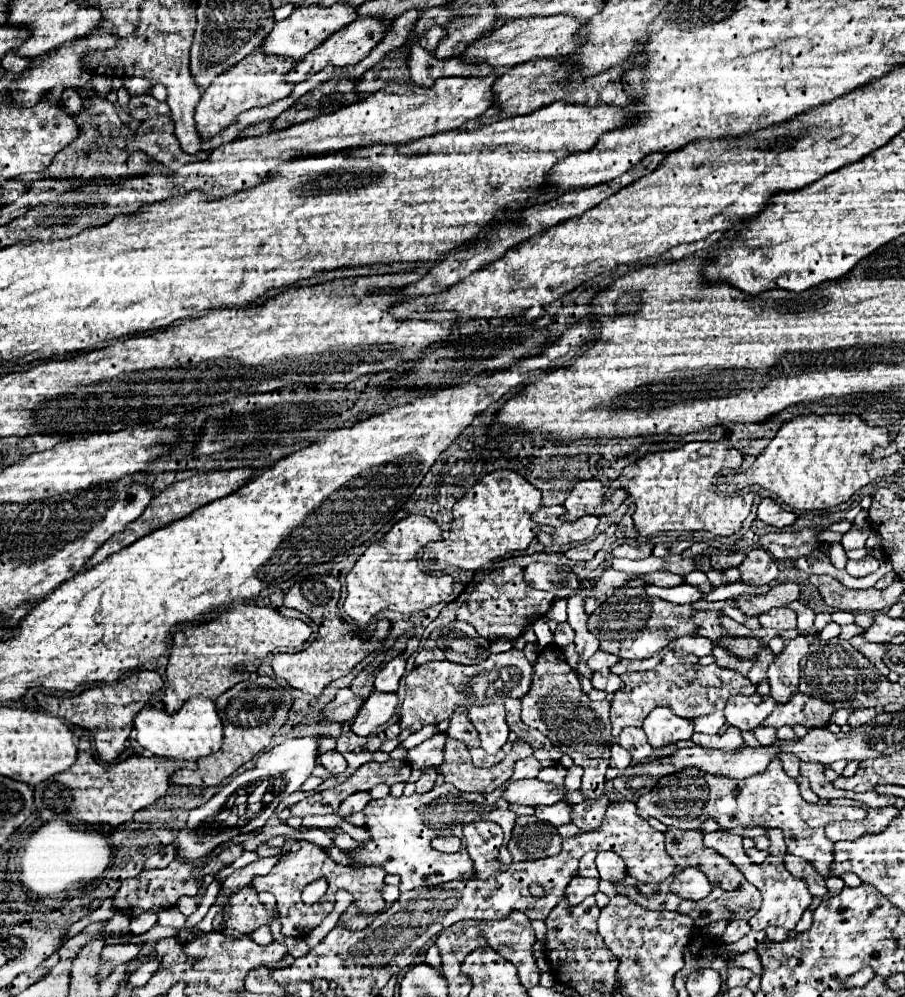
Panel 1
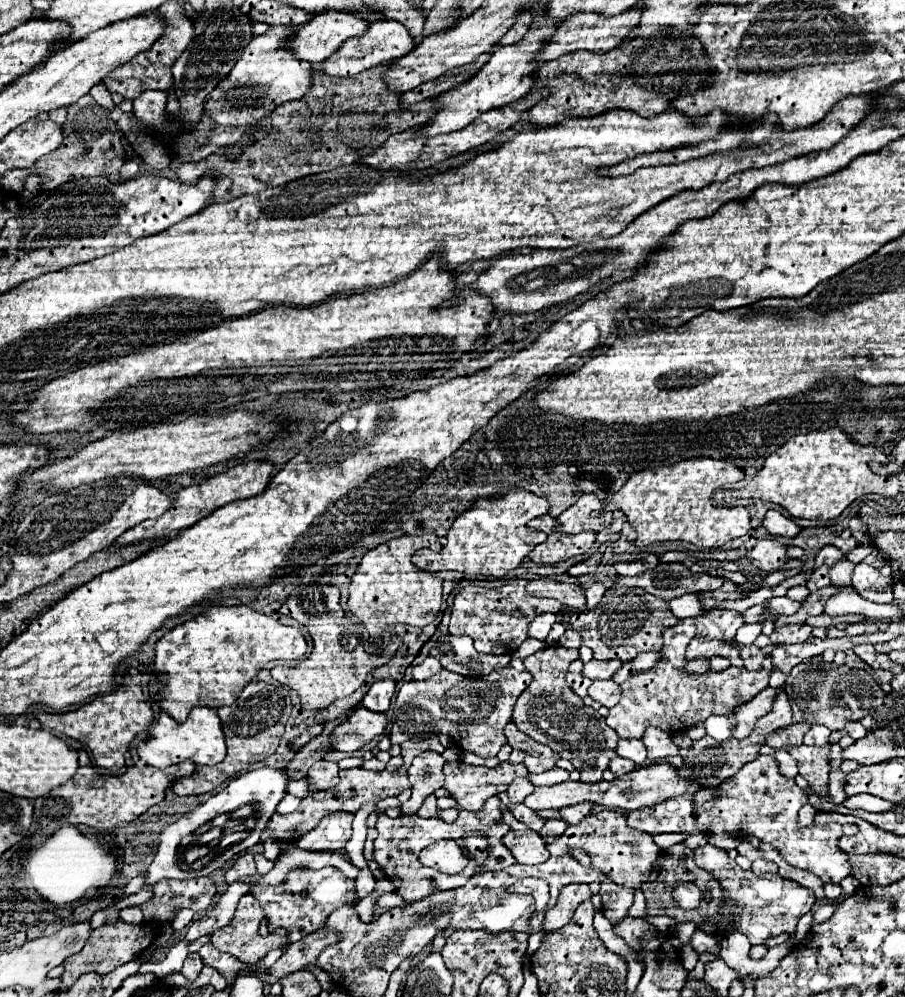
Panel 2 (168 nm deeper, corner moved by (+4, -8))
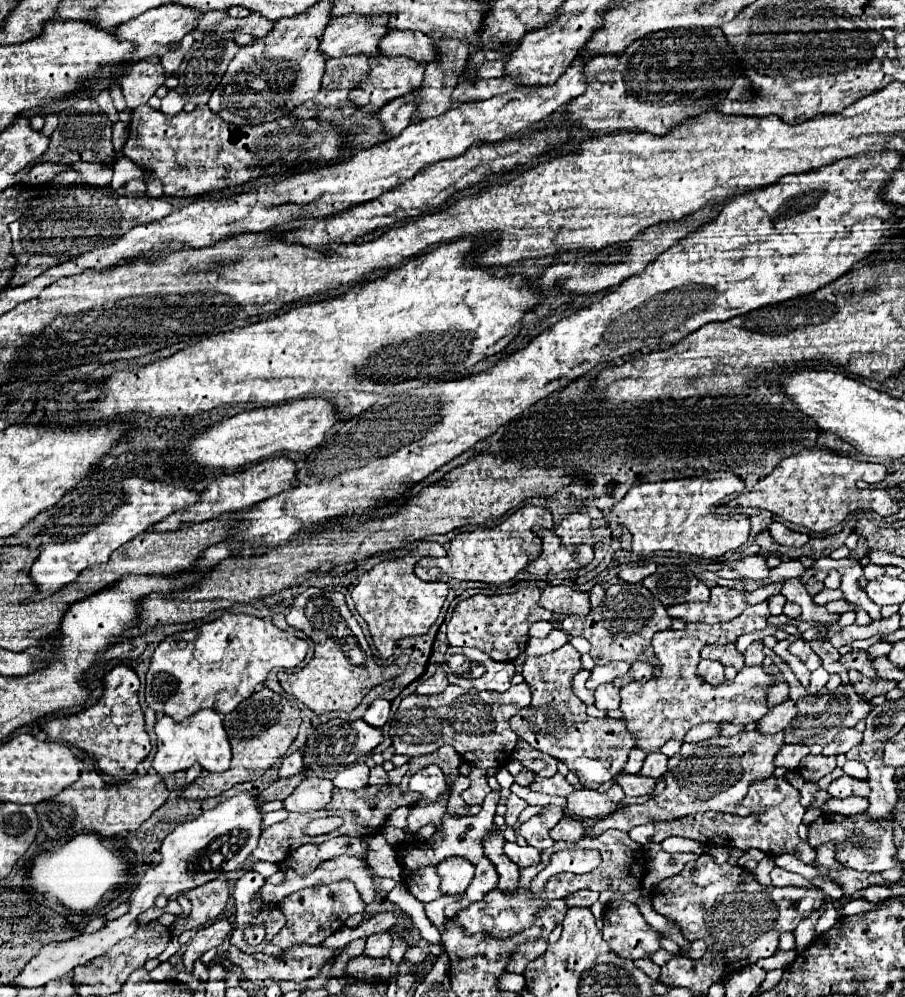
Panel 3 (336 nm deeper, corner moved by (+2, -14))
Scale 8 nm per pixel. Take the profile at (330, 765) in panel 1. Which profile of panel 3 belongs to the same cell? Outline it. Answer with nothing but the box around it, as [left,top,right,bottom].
[284,777,334,813]

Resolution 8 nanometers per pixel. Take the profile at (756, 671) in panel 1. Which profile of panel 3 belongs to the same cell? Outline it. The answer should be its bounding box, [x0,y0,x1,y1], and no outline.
[744,643,764,667]

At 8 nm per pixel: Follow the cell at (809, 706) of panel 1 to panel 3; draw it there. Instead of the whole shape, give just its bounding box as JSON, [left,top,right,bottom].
[774,743,810,769]

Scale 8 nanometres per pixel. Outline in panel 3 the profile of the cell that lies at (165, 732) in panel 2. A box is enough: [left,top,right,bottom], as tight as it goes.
[152,709,230,775]

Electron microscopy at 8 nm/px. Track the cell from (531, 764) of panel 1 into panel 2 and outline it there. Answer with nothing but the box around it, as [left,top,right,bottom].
[508,779,534,803]

